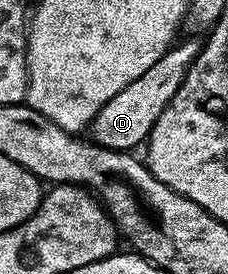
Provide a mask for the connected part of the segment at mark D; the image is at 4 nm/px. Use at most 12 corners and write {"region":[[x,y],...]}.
{"region":[[181,39],[110,98],[90,136],[136,150],[162,118],[199,39]]}

